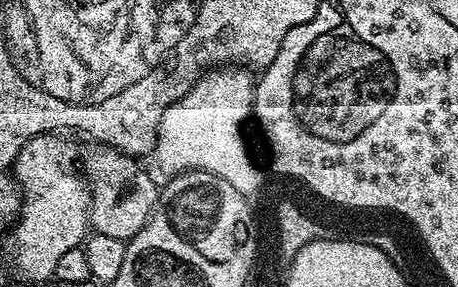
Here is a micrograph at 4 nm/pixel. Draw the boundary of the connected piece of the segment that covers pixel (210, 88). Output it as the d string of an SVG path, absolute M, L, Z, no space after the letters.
M211 68L203 77L195 81L195 86L184 98L173 103L165 112L161 133L155 140L153 158L159 161L164 175L174 176L185 170L208 170L233 184L237 192L254 196L259 190L259 170L251 163L247 155L247 146L243 143L242 122L250 119L255 105L255 82L243 68Z

